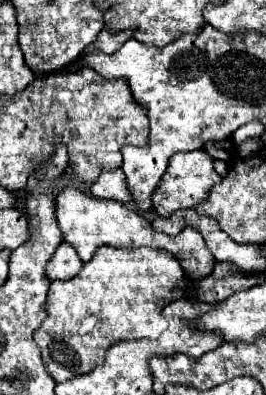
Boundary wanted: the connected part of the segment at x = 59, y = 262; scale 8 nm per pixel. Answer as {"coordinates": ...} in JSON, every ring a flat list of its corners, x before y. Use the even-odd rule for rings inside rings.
{"coordinates":[[60,243,60,247,56,249,56,253,52,255,50,263,48,263,48,271,46,277,48,279,72,279,82,267,82,261,76,253,76,249,70,243]]}

